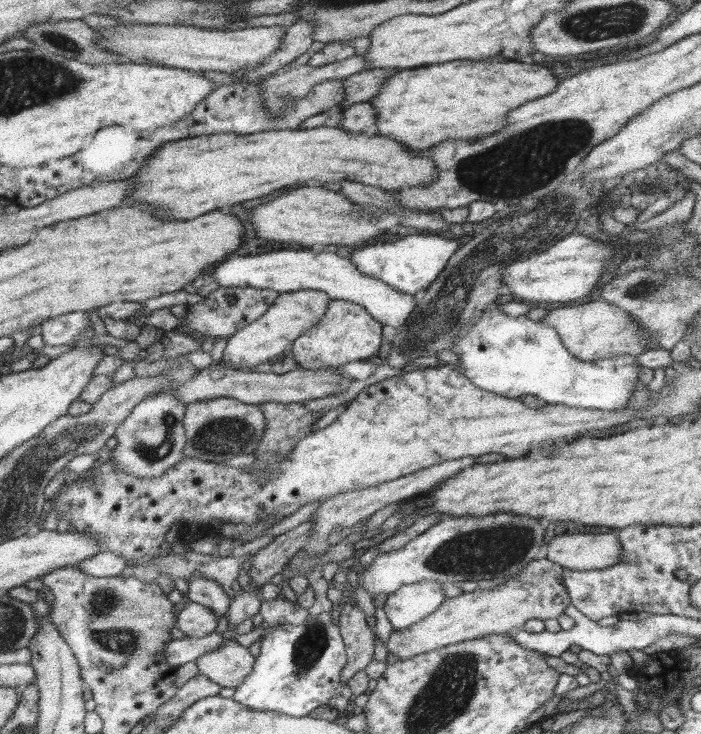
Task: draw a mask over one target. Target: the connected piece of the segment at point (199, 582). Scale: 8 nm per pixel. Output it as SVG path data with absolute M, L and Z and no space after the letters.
M194 574L188 584L188 599L191 602L206 606L210 612L218 615L221 622L230 610L232 598L230 594L222 590L215 580L206 580L200 574Z

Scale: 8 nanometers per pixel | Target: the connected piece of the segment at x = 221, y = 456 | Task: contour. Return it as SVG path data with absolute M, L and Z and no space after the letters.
M230 397L194 401L185 407L183 425L187 444L182 451L185 457L224 463L236 455L253 453L266 428L266 419L259 405Z

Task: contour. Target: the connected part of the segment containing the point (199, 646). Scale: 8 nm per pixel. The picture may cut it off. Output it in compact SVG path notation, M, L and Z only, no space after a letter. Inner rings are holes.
M221 628L208 636L171 639L165 650L161 652L164 664L176 671L180 666L188 664L187 662L195 662L197 658L218 650L223 645L224 639Z

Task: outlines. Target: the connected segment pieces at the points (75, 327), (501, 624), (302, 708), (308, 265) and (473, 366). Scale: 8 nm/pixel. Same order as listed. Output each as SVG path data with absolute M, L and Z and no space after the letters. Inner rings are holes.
M84 311L69 312L49 318L40 324L40 335L44 346L64 346L74 344L82 332L92 329L90 317Z
M534 559L514 580L498 584L492 590L477 589L456 598L446 598L435 612L417 624L408 628L393 628L385 644L388 654L403 661L466 639L511 633L522 629L530 619L558 619L571 604L569 592L563 584L564 570L550 560Z
M322 612L315 619L309 618L306 625L274 625L261 636L260 654L255 657L246 681L236 688L233 699L257 711L305 717L336 696L352 699L350 687L340 682L346 663L346 645L328 612Z
M282 246L275 247L267 253L257 255L232 254L222 262L214 272L214 280L220 287L256 287L269 288L276 292L288 293L302 289L312 289L326 293L331 300L347 300L363 306L380 324L398 329L415 309L416 299L382 280L362 274L354 263L336 255L336 252L326 252L317 248L312 250L290 250Z
M497 307L484 309L482 316L479 316L473 325L464 326L451 350L459 356L460 366L464 370L463 375L482 390L517 399L534 395L548 404L581 409L616 410L627 405L634 384L639 381L638 369L642 367L632 354L621 354L592 362L580 360L566 350L560 342L560 336L549 324L535 322L526 315L506 315Z

